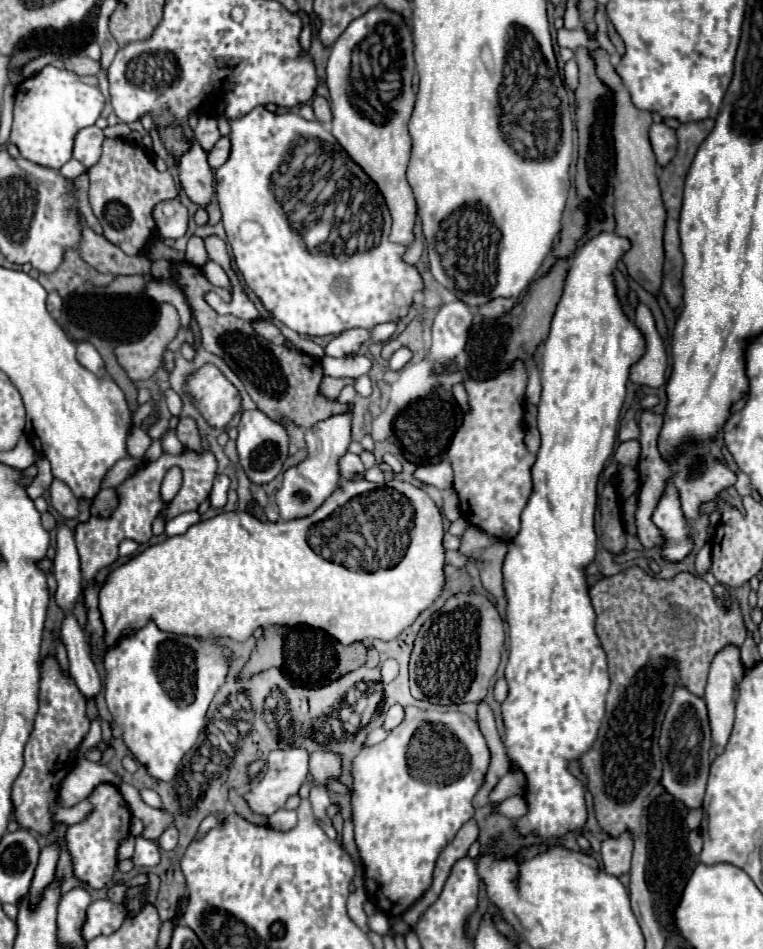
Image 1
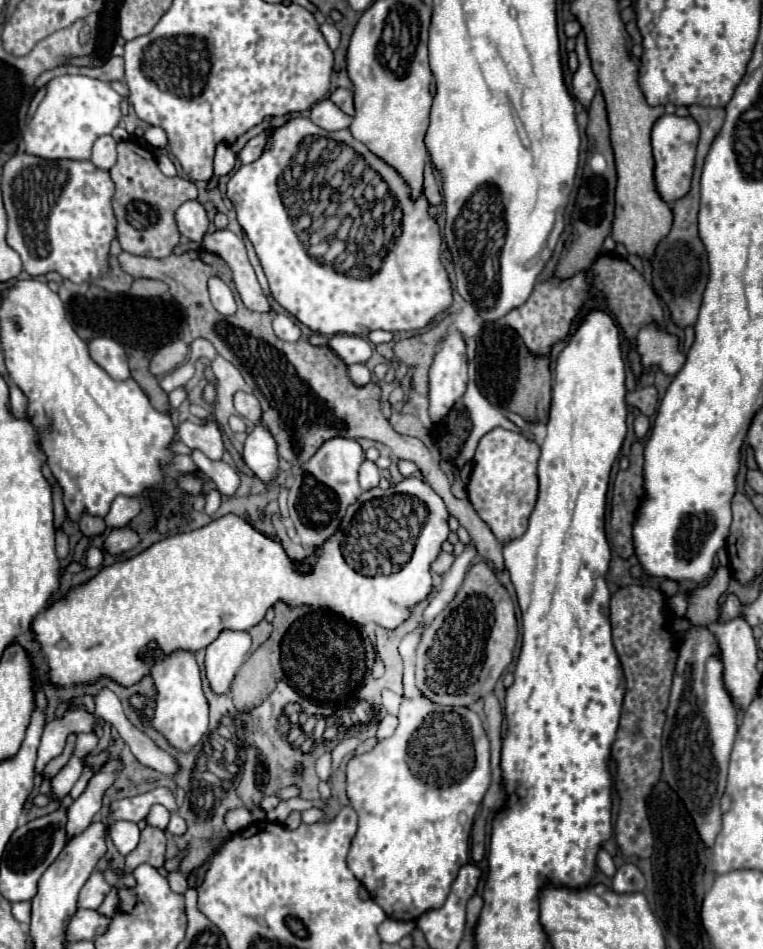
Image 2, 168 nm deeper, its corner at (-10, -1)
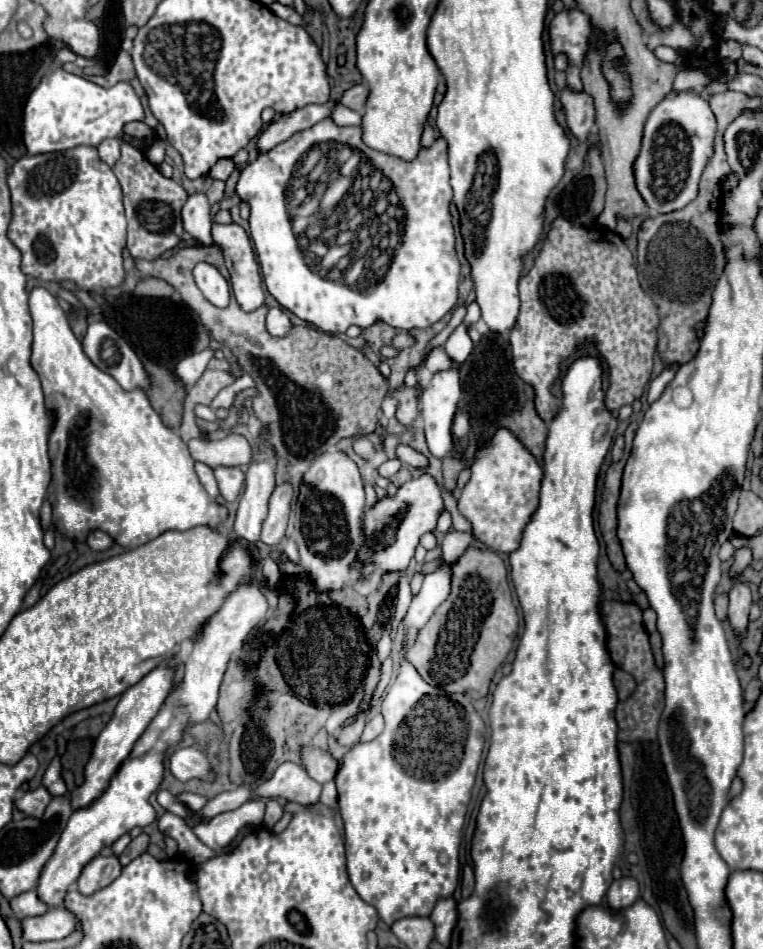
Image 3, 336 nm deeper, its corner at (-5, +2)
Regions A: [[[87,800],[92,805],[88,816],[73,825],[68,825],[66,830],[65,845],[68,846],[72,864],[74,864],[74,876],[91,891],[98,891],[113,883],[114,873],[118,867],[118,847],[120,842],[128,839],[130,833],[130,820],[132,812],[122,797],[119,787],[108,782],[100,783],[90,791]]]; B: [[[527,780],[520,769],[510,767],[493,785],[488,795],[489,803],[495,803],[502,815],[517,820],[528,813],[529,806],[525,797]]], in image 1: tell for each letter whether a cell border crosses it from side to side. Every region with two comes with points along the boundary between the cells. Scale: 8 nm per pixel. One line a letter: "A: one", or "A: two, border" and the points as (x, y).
A: one
B: two, border (524, 795), (512, 795), (503, 799), (497, 805)

